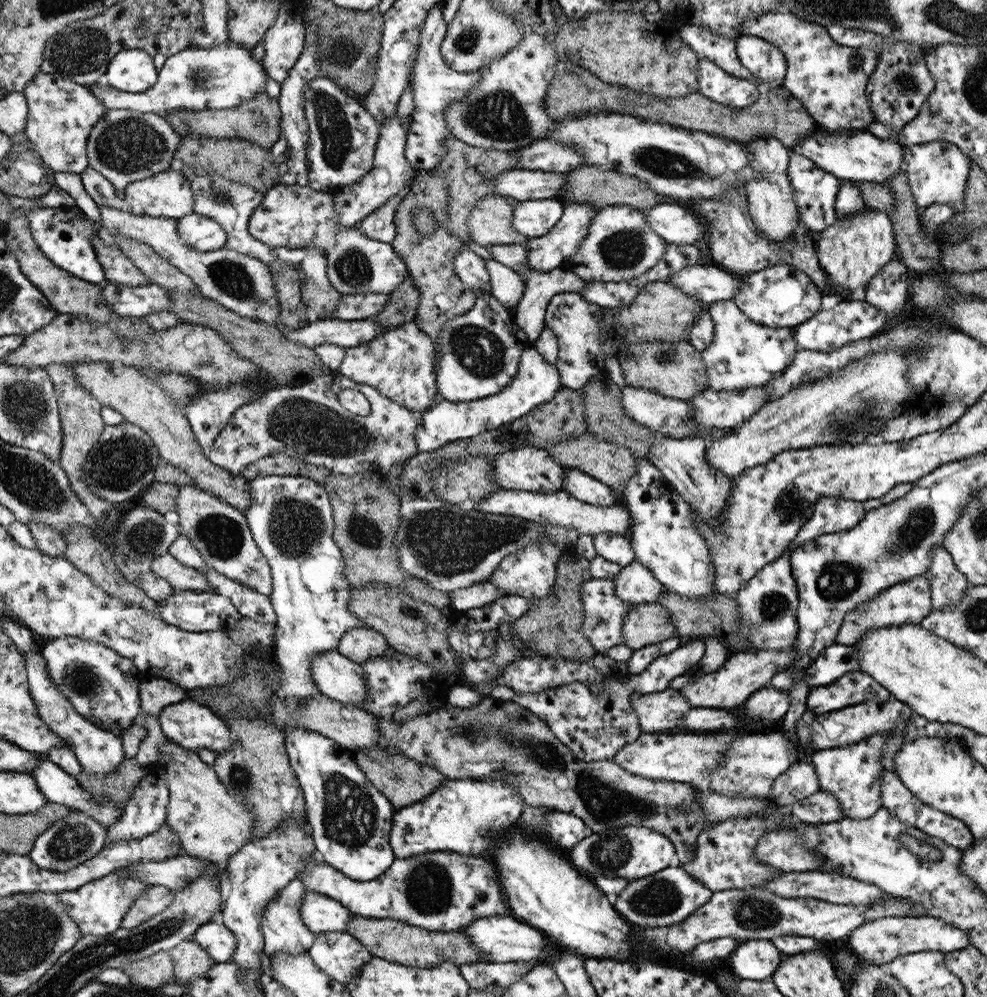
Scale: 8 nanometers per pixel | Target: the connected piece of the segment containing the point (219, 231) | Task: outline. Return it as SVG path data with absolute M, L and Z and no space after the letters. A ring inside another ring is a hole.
M192 213L177 219L178 233L196 250L220 250L227 241L226 231L214 219Z

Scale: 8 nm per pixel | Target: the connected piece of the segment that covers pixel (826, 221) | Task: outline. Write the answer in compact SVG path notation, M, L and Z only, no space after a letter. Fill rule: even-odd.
M790 153L788 166L788 178L790 179L794 200L798 207L799 220L809 230L821 233L826 230L835 221L835 200L838 194L840 179L836 176L821 170L812 160L808 160L800 154Z

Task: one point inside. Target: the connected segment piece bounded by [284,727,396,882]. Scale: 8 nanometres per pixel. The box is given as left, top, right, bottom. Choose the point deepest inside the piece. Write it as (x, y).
(351, 820)

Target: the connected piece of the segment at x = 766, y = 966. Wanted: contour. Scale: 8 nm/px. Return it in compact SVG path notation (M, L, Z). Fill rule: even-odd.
M748 940L739 943L729 955L728 967L744 980L770 981L784 954L771 940Z

